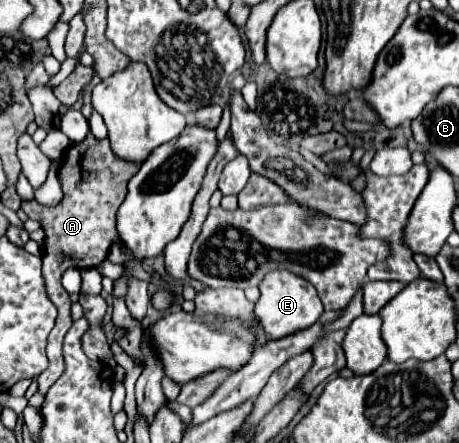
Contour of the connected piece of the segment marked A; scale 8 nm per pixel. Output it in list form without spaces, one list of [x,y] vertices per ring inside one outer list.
[[[91,132],[85,140],[73,142],[67,148],[65,162],[59,170],[59,182],[63,188],[63,200],[55,206],[41,206],[37,200],[23,200],[21,208],[27,212],[31,220],[37,220],[45,232],[45,250],[43,250],[43,278],[47,284],[47,294],[51,302],[57,306],[59,316],[55,328],[47,339],[48,368],[37,378],[38,389],[45,395],[47,388],[55,382],[55,378],[63,372],[63,336],[71,328],[71,300],[65,288],[61,286],[63,272],[71,266],[87,269],[97,267],[105,258],[111,242],[117,238],[115,214],[119,204],[125,200],[127,182],[137,174],[139,164],[121,160],[113,154],[109,140],[97,140]]]

